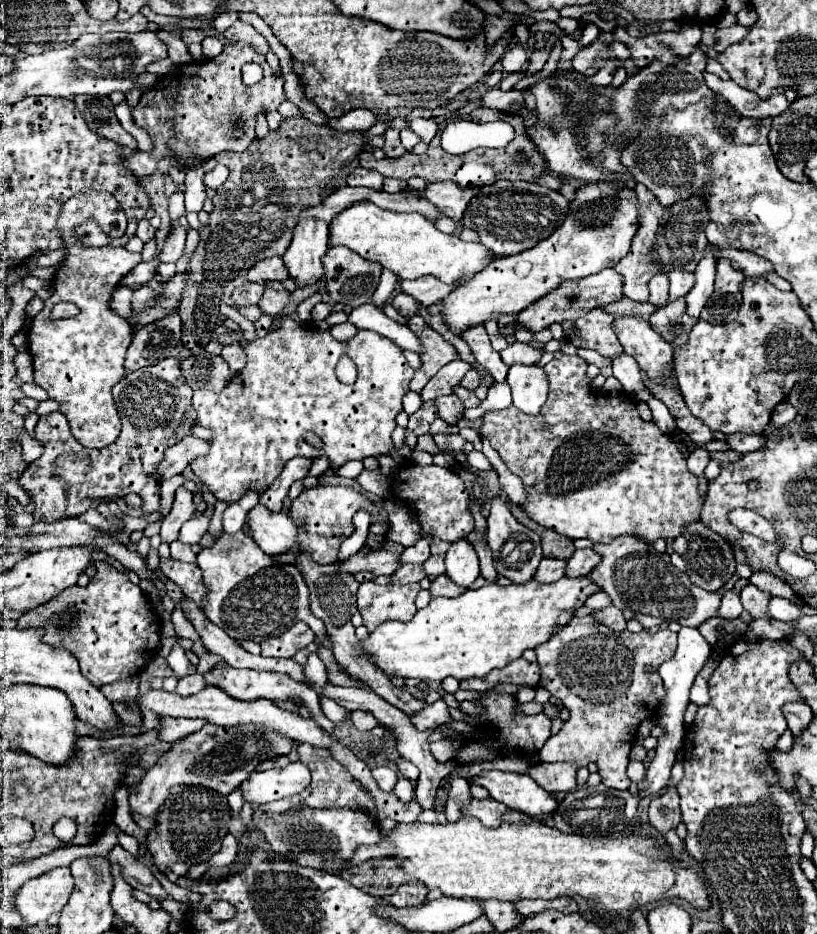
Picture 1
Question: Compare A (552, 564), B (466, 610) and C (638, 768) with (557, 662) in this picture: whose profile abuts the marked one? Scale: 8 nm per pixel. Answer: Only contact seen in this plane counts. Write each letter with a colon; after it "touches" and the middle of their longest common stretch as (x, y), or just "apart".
A: apart
B: touches (554, 634)
C: touches (626, 772)

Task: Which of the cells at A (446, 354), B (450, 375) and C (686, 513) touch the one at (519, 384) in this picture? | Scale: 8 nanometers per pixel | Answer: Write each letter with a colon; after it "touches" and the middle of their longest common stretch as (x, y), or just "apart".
A: apart
B: apart
C: touches (542, 404)

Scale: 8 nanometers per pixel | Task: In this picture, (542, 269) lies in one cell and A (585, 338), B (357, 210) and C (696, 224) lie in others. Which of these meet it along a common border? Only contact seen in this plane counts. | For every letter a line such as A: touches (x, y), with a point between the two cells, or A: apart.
A: apart
B: touches (479, 271)
C: touches (636, 230)

